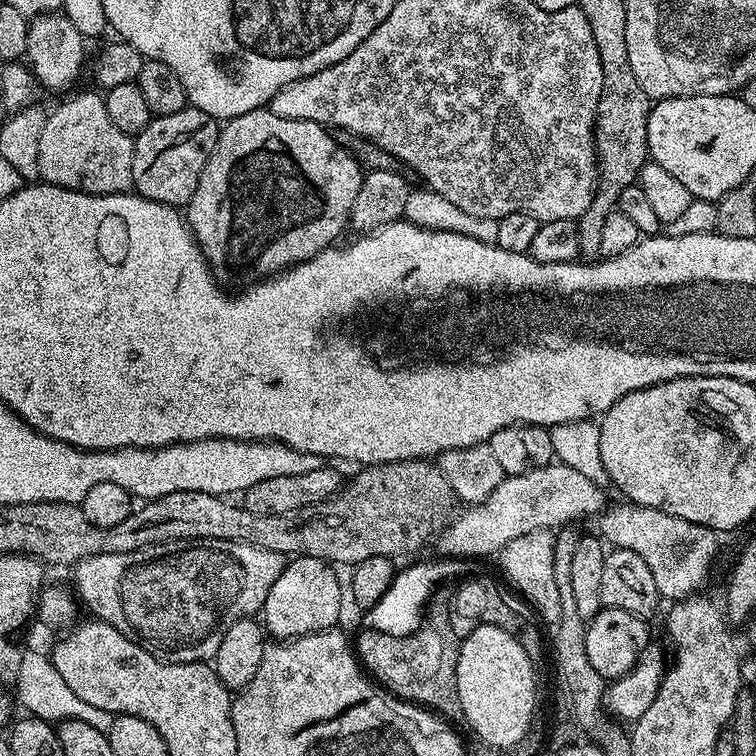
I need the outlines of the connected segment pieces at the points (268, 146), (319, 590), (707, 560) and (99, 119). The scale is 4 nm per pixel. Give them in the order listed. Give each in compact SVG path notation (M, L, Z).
M267 107L255 108L246 114L236 116L221 127L214 150L202 170L202 178L198 178L198 186L192 195L192 201L186 206L186 219L196 244L204 256L204 261L212 269L212 275L221 282L227 282L231 276L237 276L243 282L259 282L294 267L295 264L314 258L324 248L331 248L337 243L343 228L350 224L350 210L354 206L354 198L358 194L358 186L362 186L364 172L360 163L336 141L335 135L325 125L315 124L309 120L294 118L278 118L278 114L269 112Z
M309 556L291 557L285 563L282 574L278 574L278 582L274 582L274 586L270 586L270 594L266 594L266 602L262 609L262 624L267 635L283 642L311 632L325 632L328 628L337 627L336 619L340 616L340 580L336 577L336 572L337 569L327 560Z
M622 504L618 510L605 510L599 513L599 520L599 535L612 548L634 550L634 554L650 566L654 586L658 586L665 601L675 602L701 591L700 583L707 578L720 548L721 537L713 528L686 522L686 518L678 518L662 510L632 504Z
M96 92L69 95L65 104L47 113L37 158L39 179L43 183L95 196L128 192L132 188L133 137L114 126L110 114L106 114L103 95Z

